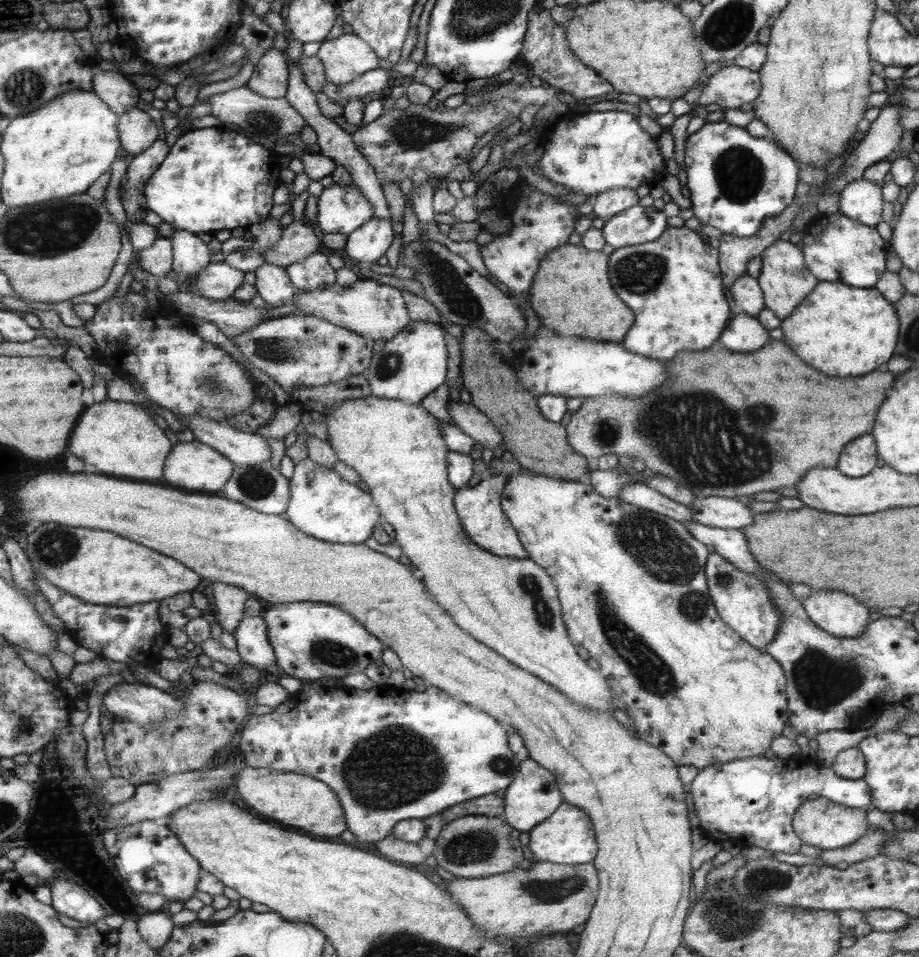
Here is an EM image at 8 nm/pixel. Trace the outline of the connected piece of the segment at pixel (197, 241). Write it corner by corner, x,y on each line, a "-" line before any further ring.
178,230
169,238
172,244
172,270
180,277
200,275
210,265
211,251
197,234

